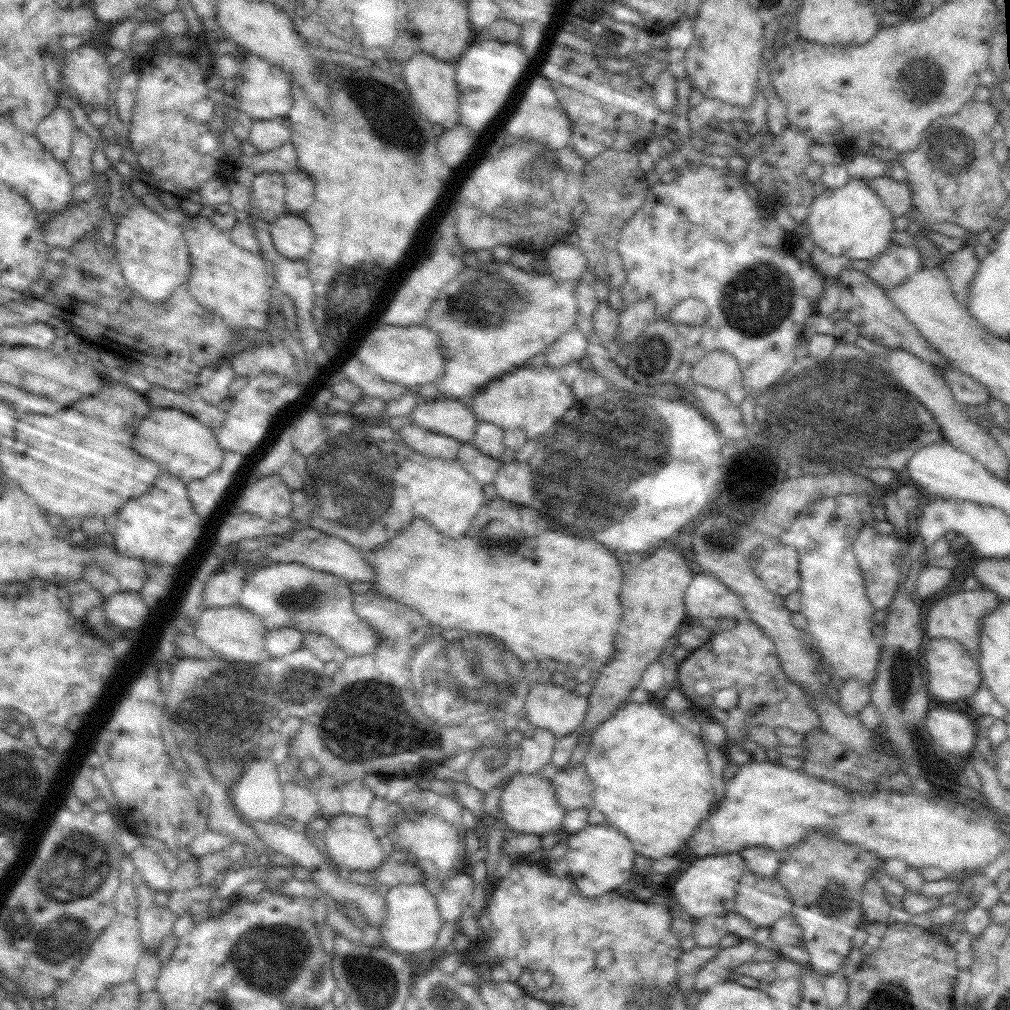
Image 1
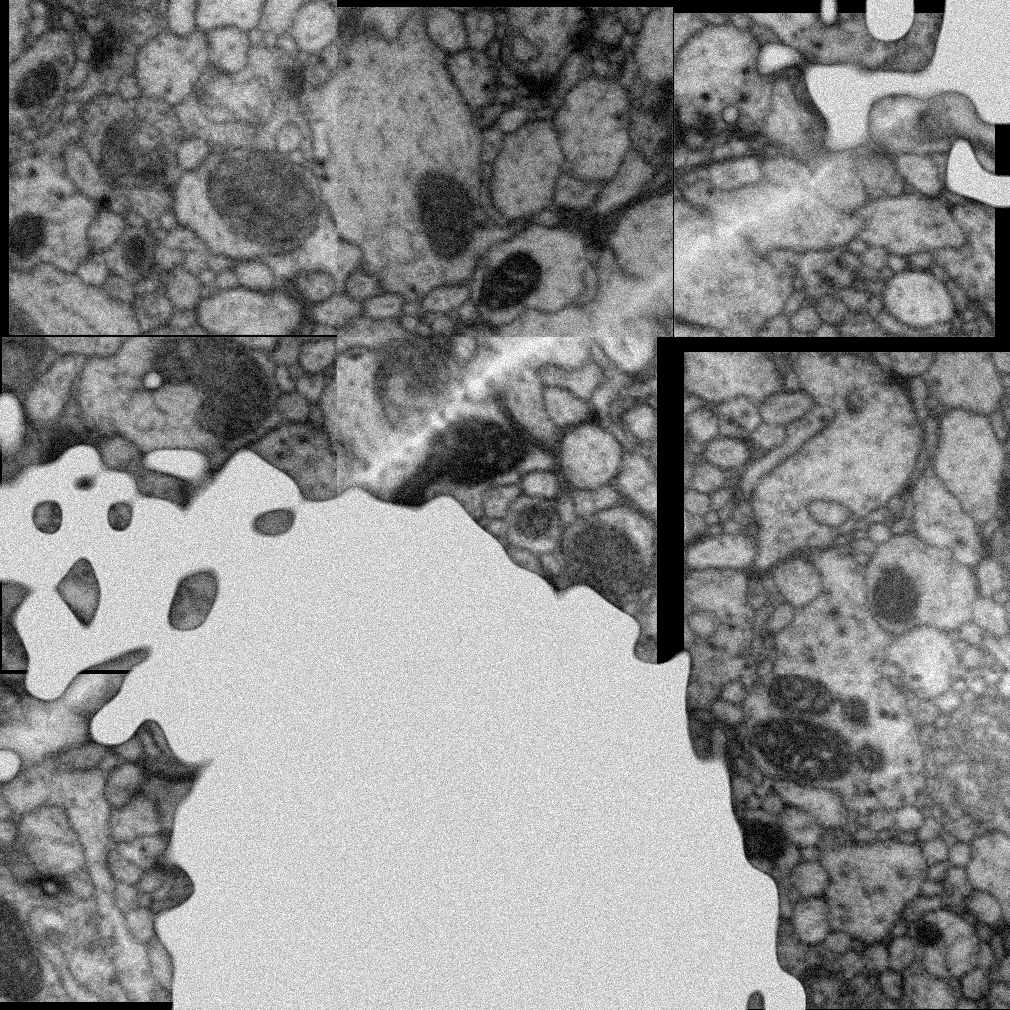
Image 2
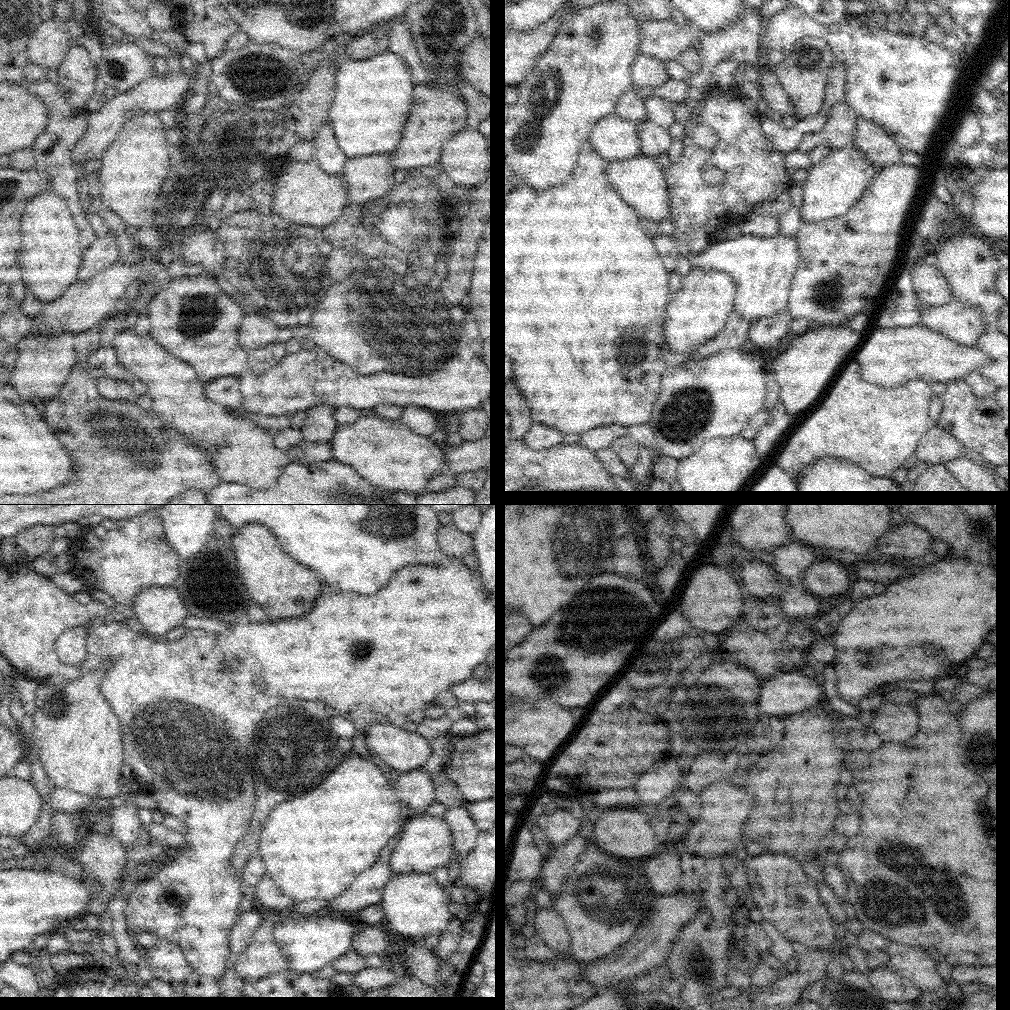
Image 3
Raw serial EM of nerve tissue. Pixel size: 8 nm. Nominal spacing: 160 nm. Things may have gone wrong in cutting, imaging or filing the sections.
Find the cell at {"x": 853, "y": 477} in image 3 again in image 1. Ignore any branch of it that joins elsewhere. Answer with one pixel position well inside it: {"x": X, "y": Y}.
{"x": 162, "y": 529}

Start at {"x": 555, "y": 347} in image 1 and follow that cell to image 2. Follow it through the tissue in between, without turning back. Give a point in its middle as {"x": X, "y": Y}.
{"x": 250, "y": 274}

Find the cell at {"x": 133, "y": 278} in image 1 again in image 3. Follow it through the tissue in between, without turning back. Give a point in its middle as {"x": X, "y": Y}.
{"x": 763, "y": 267}

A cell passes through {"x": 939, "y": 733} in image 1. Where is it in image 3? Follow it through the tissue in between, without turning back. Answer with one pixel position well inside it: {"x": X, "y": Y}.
{"x": 10, "y": 805}

